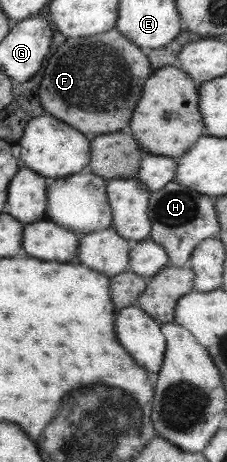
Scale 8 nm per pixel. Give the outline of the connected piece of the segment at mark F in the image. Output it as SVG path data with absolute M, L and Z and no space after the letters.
M115 27L101 34L66 39L54 55L46 59L38 97L42 112L86 136L120 132L129 123L140 97L142 83L153 73L147 57Z

